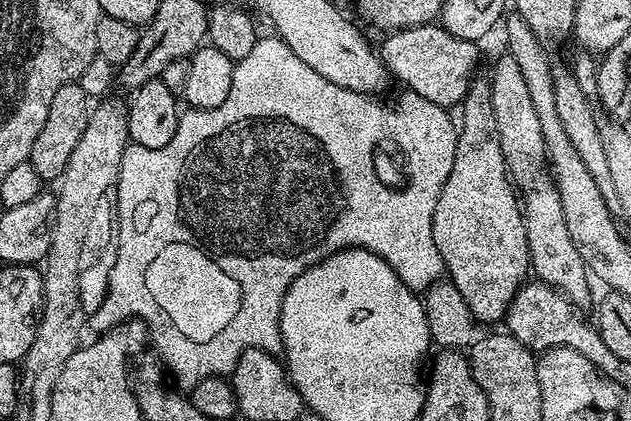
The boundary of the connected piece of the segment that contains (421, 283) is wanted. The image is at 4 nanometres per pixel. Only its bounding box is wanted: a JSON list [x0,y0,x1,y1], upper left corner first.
[89,38,458,393]

